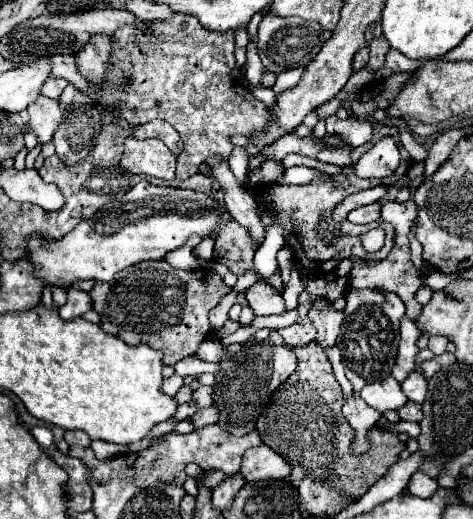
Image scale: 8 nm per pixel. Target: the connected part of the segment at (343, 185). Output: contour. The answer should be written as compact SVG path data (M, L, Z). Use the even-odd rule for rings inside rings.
M346 166L342 168L340 174L336 176L328 176L328 178L314 178L308 184L302 186L268 186L272 188L272 192L266 192L266 186L256 188L256 196L260 198L268 198L272 200L272 206L276 208L278 220L284 226L284 242L286 246L294 248L294 258L298 260L298 266L310 274L324 274L330 272L338 266L338 262L342 258L350 258L357 256L360 258L368 258L372 255L372 260L382 260L393 247L394 228L391 224L378 221L373 223L373 227L381 227L386 232L386 242L378 252L369 253L360 244L359 236L362 232L368 232L371 227L368 225L357 225L349 221L336 223L332 220L332 210L334 206L346 196L350 194L350 176L346 176ZM318 222L326 222L330 228L336 228L336 238L332 244L328 244L324 238L320 238L320 234L316 232Z

